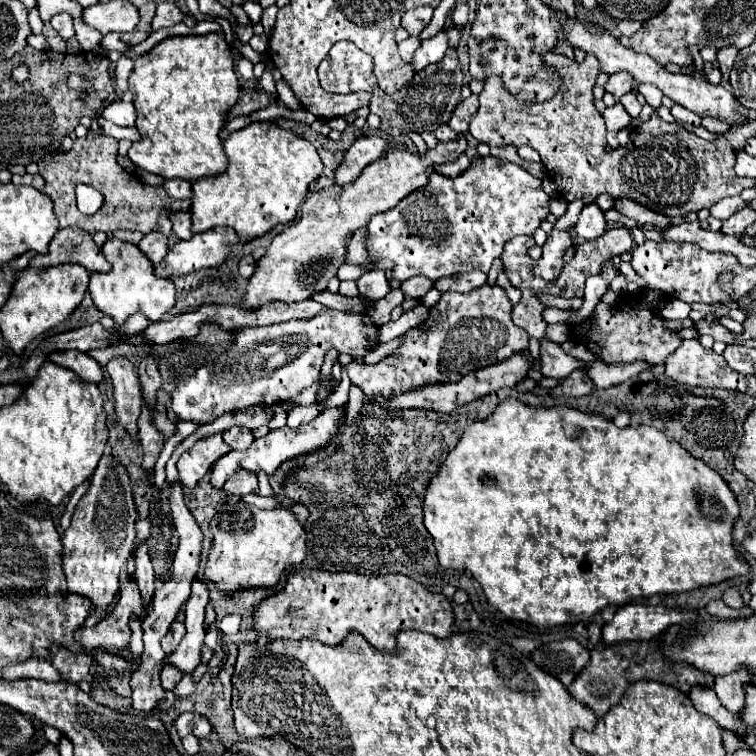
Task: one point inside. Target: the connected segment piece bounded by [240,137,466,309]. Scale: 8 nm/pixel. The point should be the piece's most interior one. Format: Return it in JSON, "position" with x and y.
{"position":[301,259]}

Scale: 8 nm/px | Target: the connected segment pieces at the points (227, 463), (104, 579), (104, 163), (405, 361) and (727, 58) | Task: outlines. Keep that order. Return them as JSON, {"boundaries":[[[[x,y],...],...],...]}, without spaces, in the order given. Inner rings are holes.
{"boundaries":[[[[344,407],[326,409],[322,415],[318,415],[316,419],[312,419],[306,425],[300,425],[298,429],[282,427],[282,429],[276,429],[270,435],[262,437],[262,439],[254,439],[254,443],[246,451],[230,451],[226,457],[222,457],[222,461],[218,461],[218,465],[214,465],[210,483],[214,487],[222,487],[224,481],[226,481],[226,477],[230,477],[230,473],[236,473],[238,469],[248,469],[252,473],[266,471],[268,475],[272,475],[278,469],[278,465],[284,463],[286,459],[292,459],[292,457],[298,457],[300,453],[310,453],[310,451],[316,451],[316,449],[326,447],[328,441],[338,431],[338,423],[342,419],[342,411],[344,411]]],[[[102,455],[96,471],[90,477],[90,487],[80,499],[72,525],[62,537],[62,565],[68,579],[68,591],[76,591],[92,601],[92,607],[110,611],[118,595],[120,573],[134,543],[136,505],[132,497],[130,477],[126,467],[114,455]]],[[[88,131],[84,139],[76,139],[72,149],[60,155],[48,155],[42,161],[38,161],[40,175],[44,177],[46,185],[42,189],[44,195],[48,195],[54,203],[54,213],[60,221],[60,227],[80,227],[86,233],[94,231],[118,231],[118,229],[130,229],[130,231],[140,231],[140,233],[152,233],[160,231],[164,235],[172,233],[172,223],[168,219],[168,211],[188,211],[190,201],[172,201],[164,187],[152,187],[142,183],[136,175],[126,173],[124,169],[118,167],[116,163],[118,157],[118,141],[110,135],[96,135]],[[78,183],[92,185],[104,195],[104,205],[98,213],[90,217],[78,217],[78,207],[74,205],[74,187]]],[[[482,285],[482,287],[468,291],[468,293],[454,293],[454,291],[442,293],[442,299],[434,307],[434,313],[430,315],[430,319],[426,323],[410,329],[406,333],[404,345],[400,349],[396,349],[394,355],[388,355],[386,359],[382,359],[376,365],[352,361],[344,369],[346,369],[352,385],[360,387],[366,397],[390,399],[394,395],[402,395],[402,393],[408,393],[412,389],[420,389],[420,387],[434,385],[434,383],[456,383],[472,371],[506,361],[514,353],[526,351],[528,339],[530,339],[528,333],[524,329],[518,329],[512,323],[512,305],[510,305],[506,291],[498,285]]],[[[734,45],[724,47],[724,49],[718,51],[718,65],[720,65],[720,71],[722,71],[722,75],[724,75],[724,85],[726,85],[726,87],[728,87],[728,75],[730,75],[732,63],[734,63],[734,59],[736,59],[736,53],[738,53],[738,49],[736,49]]]]}

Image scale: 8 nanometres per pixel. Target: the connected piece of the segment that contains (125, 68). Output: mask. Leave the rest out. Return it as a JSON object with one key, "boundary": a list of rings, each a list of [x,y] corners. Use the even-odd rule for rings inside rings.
{"boundary":[[[124,55],[116,63],[116,83],[122,93],[128,93],[128,77],[132,73],[132,67],[134,67],[134,61]]]}

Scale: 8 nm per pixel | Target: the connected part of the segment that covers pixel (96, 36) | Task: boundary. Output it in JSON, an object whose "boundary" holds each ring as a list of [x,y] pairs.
{"boundary":[[[76,19],[76,37],[84,51],[98,49],[100,39],[102,39],[102,35],[96,29],[90,29],[90,25],[82,25],[82,21],[78,21],[78,19]]]}

